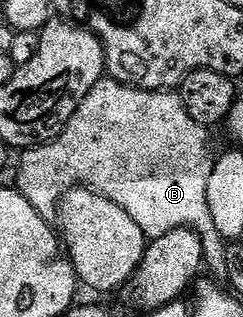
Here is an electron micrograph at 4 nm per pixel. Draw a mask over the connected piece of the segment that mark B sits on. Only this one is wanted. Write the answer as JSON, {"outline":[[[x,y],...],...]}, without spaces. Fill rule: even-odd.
{"outline":[[[106,76],[101,82],[95,84],[88,96],[76,108],[76,112],[70,121],[62,127],[60,133],[37,145],[23,149],[22,163],[18,166],[18,182],[16,189],[24,196],[24,200],[28,200],[28,204],[32,204],[32,208],[36,208],[36,212],[40,212],[40,216],[44,216],[50,220],[59,213],[62,205],[62,199],[74,187],[83,185],[91,190],[98,191],[108,200],[112,200],[112,204],[120,204],[120,208],[124,208],[124,212],[128,212],[128,216],[132,216],[132,220],[136,220],[136,224],[140,224],[140,228],[146,234],[147,239],[153,240],[164,236],[173,230],[195,230],[202,238],[204,244],[204,254],[206,256],[205,265],[210,266],[218,272],[225,271],[226,268],[226,248],[227,241],[220,236],[220,232],[216,232],[216,224],[212,224],[212,212],[208,208],[208,176],[212,176],[212,168],[214,167],[214,158],[210,154],[210,138],[207,127],[201,126],[196,120],[192,120],[192,116],[188,116],[188,108],[184,108],[181,97],[177,93],[166,94],[165,89],[160,90],[143,90],[137,84],[127,84],[118,82],[117,79]]]}

